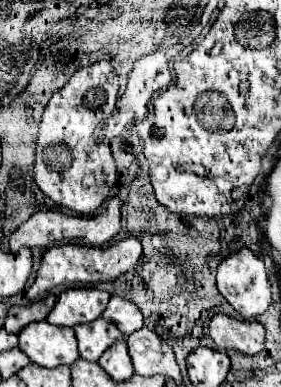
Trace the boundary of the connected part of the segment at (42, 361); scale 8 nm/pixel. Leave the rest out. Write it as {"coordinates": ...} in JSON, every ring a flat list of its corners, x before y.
{"coordinates":[[46,321,30,323,18,333,20,349,40,367,72,365,80,359,76,335,70,327,54,327]]}

